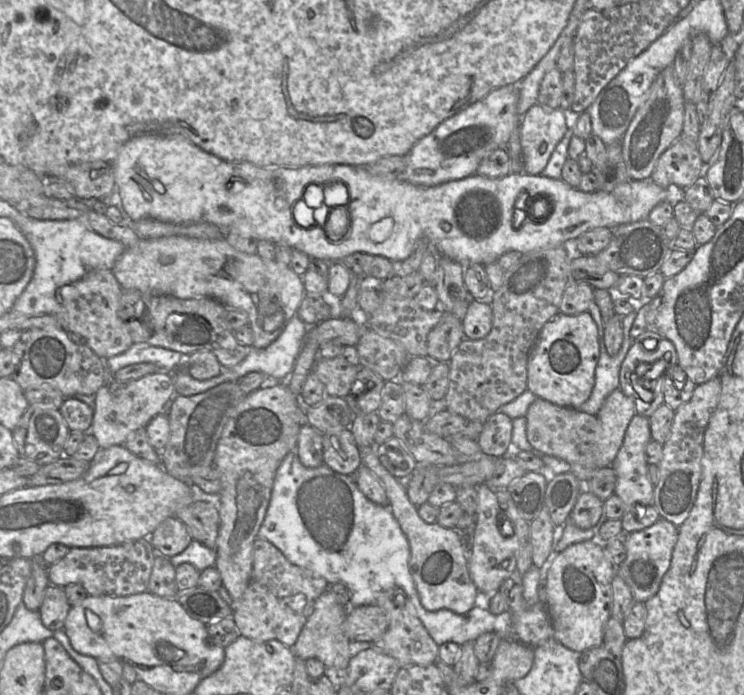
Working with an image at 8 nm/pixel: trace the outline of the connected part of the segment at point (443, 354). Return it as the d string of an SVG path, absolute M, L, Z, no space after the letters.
M443 312L440 321L427 337L427 357L433 362L449 362L464 339L462 320L450 312Z

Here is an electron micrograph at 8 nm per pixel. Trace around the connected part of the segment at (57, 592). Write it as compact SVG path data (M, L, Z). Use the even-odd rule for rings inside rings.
M49 584L38 610L42 624L51 631L62 630L70 607L63 588Z

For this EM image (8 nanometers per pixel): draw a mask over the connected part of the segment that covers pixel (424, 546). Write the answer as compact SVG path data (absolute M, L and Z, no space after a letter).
M376 446L359 448L362 466L373 473L384 486L389 508L397 519L410 545L409 570L423 607L429 611L448 609L465 614L475 606L478 589L472 581L467 562L467 548L459 532L438 523L428 524L418 514L404 486L381 464Z

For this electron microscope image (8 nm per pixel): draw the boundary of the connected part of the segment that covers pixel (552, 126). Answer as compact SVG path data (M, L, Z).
M536 103L521 117L520 143L524 172L541 175L567 131L566 112L546 109Z

